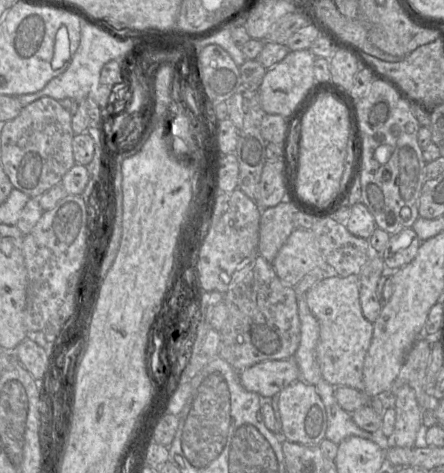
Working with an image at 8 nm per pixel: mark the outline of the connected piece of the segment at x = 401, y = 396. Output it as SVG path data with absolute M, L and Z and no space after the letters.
M403 385L397 392L395 411L395 445L402 448L414 447L418 432L423 426L422 409L417 402L415 391L409 385Z

